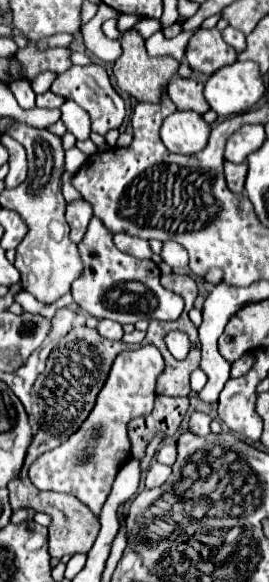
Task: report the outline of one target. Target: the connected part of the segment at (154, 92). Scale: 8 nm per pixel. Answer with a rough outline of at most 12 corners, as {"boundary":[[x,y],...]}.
{"boundary":[[123,32],[117,86],[139,102],[159,102],[177,74],[171,56],[149,56],[143,36]]}

